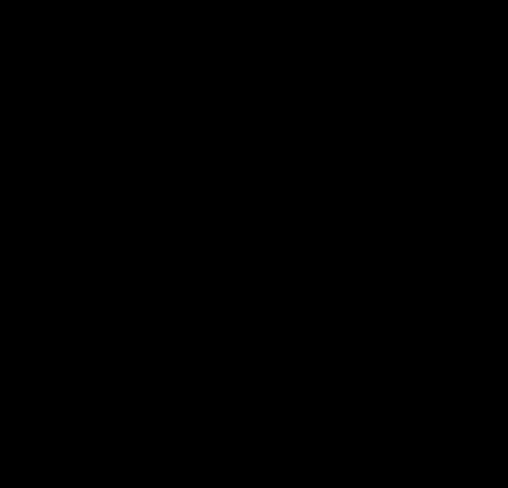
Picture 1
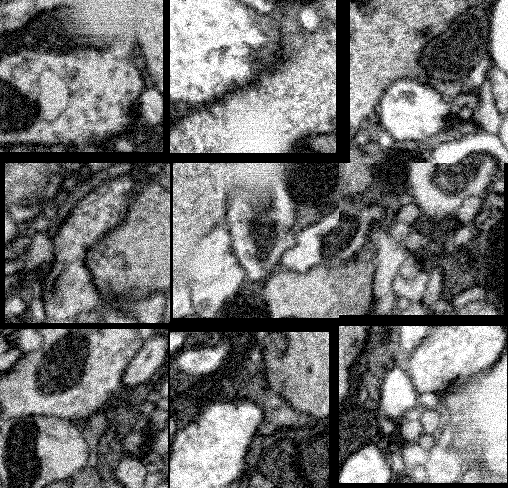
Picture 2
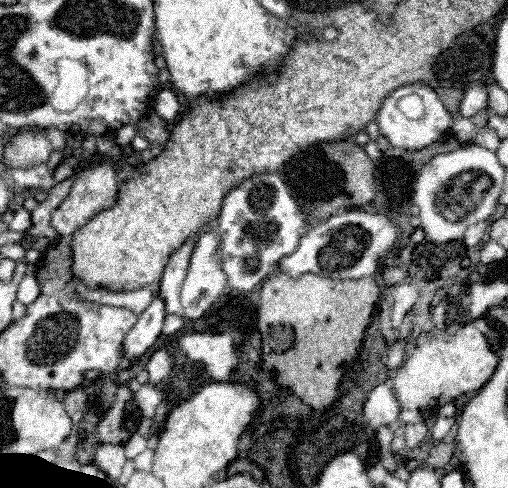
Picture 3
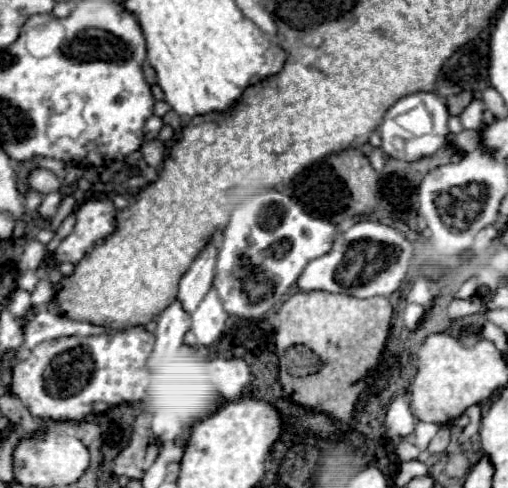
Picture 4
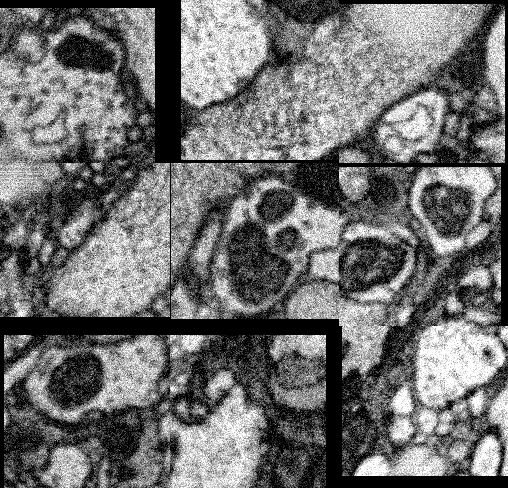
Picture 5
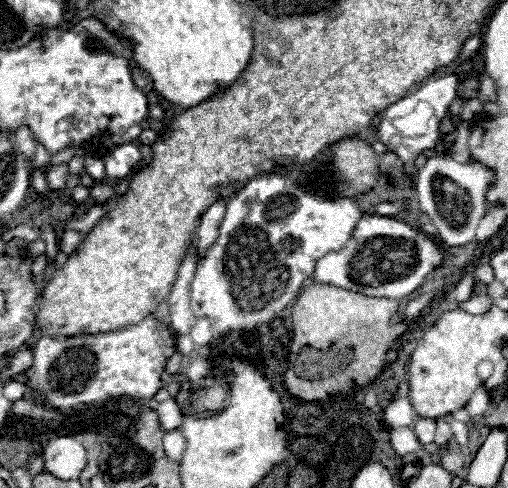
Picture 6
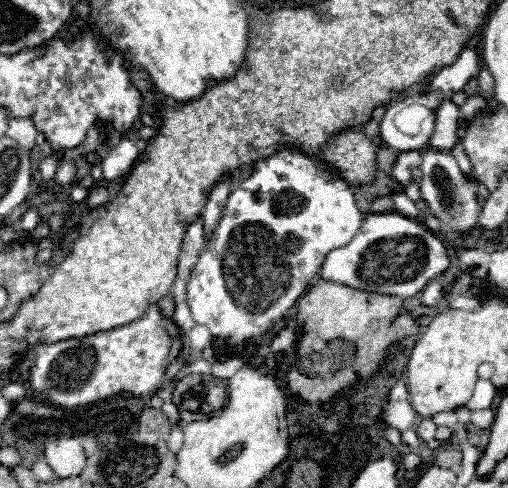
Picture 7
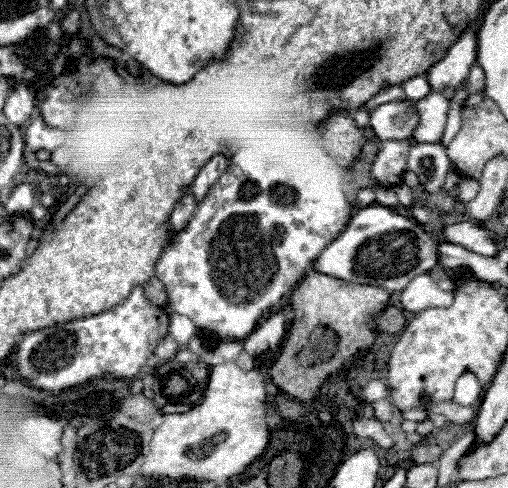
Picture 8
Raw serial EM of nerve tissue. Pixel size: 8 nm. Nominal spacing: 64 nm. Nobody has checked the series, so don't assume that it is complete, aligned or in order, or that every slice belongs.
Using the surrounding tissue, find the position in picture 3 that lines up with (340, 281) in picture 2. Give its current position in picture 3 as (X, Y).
(337, 297)

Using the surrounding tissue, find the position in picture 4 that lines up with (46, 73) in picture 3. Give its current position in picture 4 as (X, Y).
(46, 107)

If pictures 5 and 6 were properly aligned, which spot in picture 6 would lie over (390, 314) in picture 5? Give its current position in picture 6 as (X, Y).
(398, 311)

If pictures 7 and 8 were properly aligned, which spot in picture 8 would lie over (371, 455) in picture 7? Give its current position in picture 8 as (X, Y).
(349, 450)

